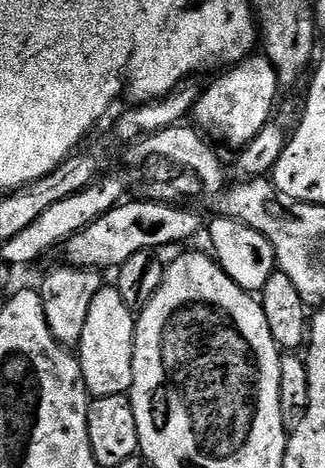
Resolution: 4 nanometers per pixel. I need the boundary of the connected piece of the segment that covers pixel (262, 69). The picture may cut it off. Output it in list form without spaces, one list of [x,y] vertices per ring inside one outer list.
[[[250,55],[222,73],[225,74],[215,78],[206,90],[200,92],[192,116],[197,117],[196,124],[202,130],[211,131],[233,151],[240,151],[274,120],[273,108],[277,105],[277,93],[280,94],[282,88],[275,67],[264,55]]]

